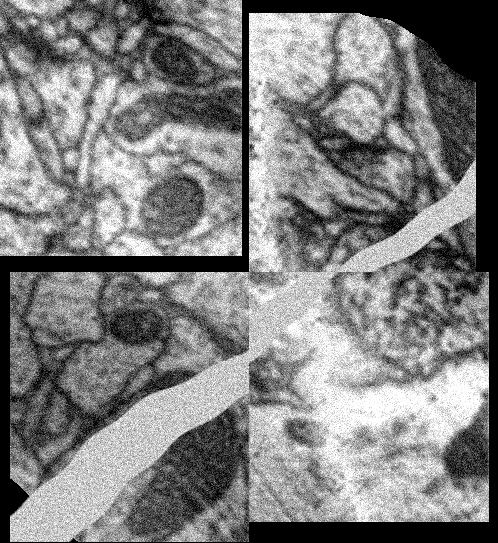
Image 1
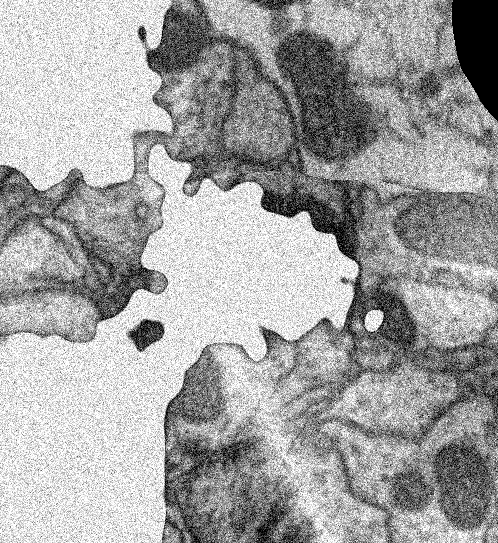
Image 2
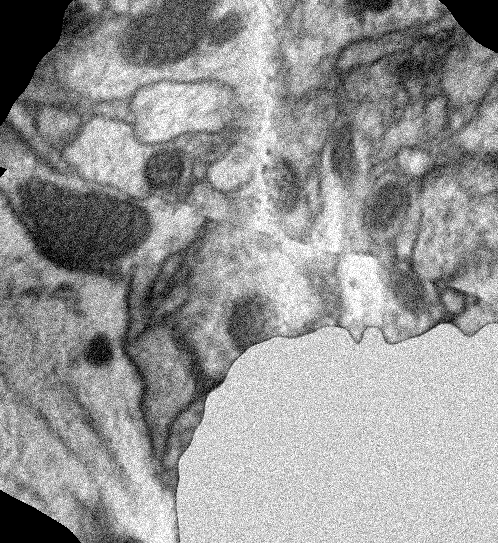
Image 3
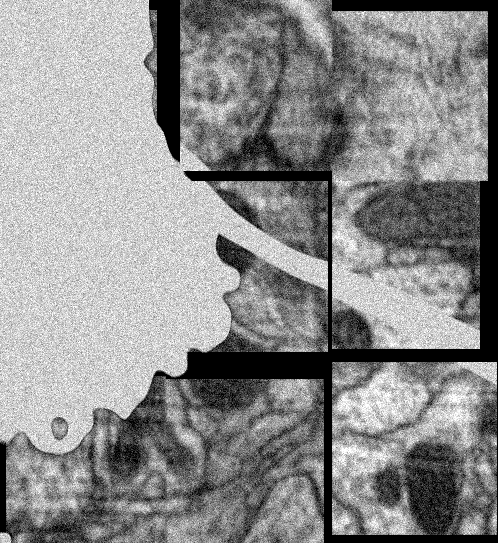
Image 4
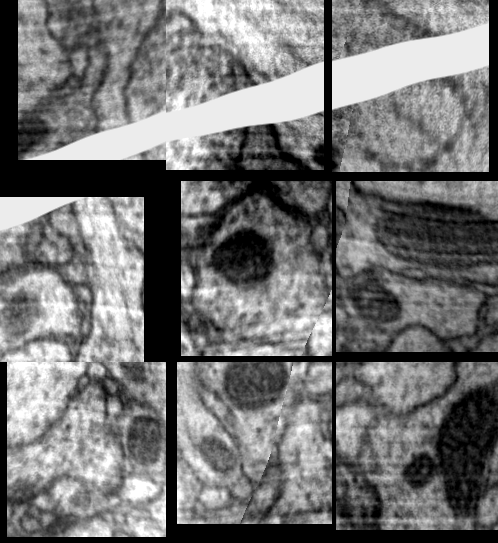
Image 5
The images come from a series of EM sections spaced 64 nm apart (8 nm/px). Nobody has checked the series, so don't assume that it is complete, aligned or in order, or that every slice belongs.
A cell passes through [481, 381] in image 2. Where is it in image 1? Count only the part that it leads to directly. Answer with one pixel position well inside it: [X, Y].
[16, 408]

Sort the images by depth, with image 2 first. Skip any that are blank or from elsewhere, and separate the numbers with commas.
2, 4, 1, 3, 5

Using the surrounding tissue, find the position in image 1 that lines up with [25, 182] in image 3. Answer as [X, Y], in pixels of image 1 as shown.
[135, 526]

